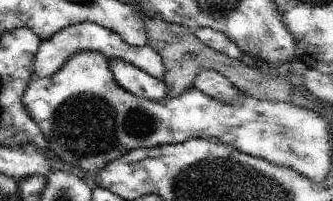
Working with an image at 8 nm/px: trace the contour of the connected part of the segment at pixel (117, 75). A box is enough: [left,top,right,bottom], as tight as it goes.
[108,59,167,100]

